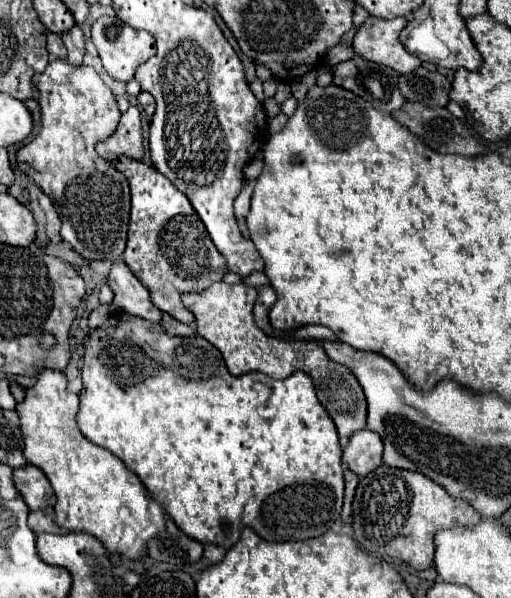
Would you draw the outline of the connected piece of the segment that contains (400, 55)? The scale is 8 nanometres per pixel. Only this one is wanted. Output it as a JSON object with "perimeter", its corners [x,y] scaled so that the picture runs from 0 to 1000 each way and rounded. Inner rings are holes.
{"perimeter":[[[720,28],[693,59],[689,79],[697,92],[724,99],[740,109],[763,112],[783,125],[806,122],[822,112],[822,99],[802,92],[779,69],[783,52],[795,45],[791,28],[775,28],[767,35]]]}

